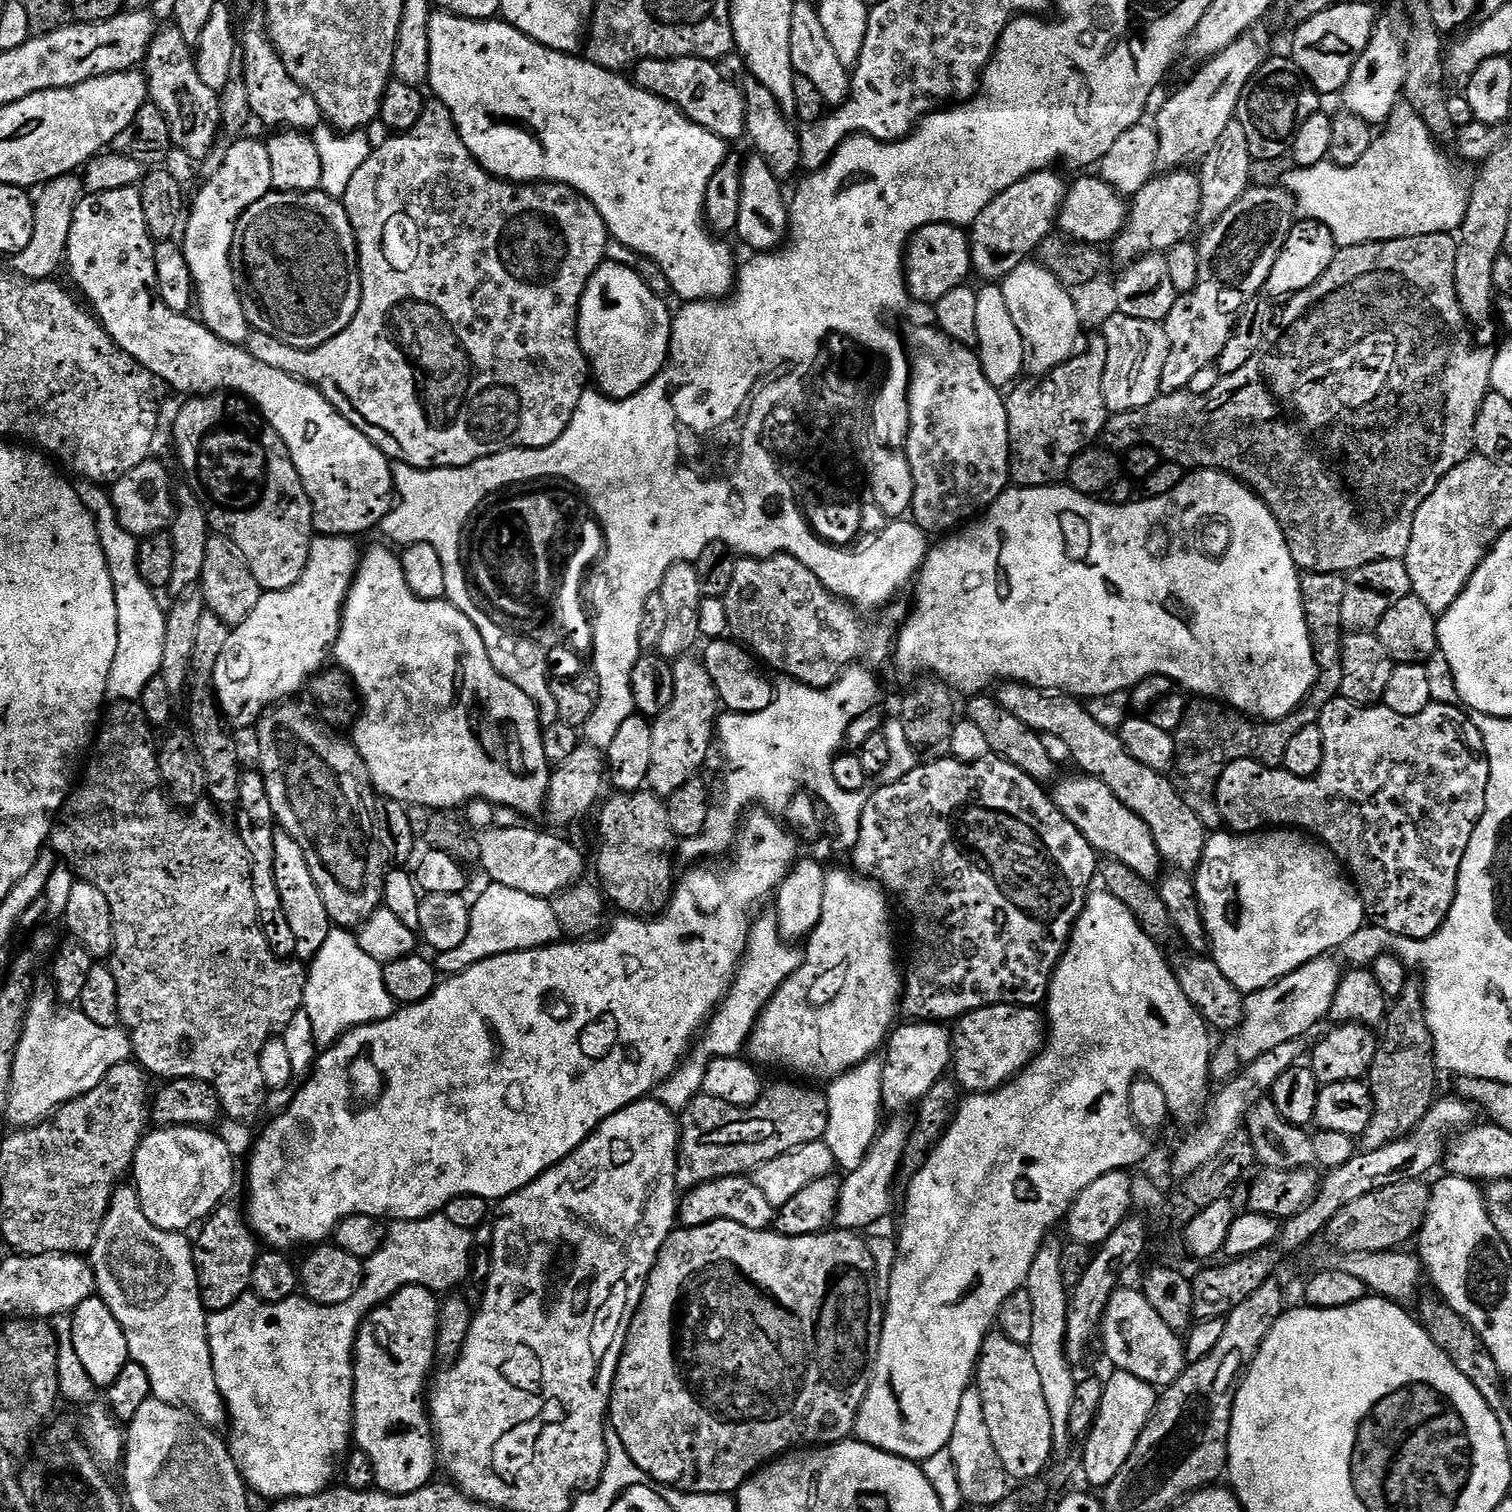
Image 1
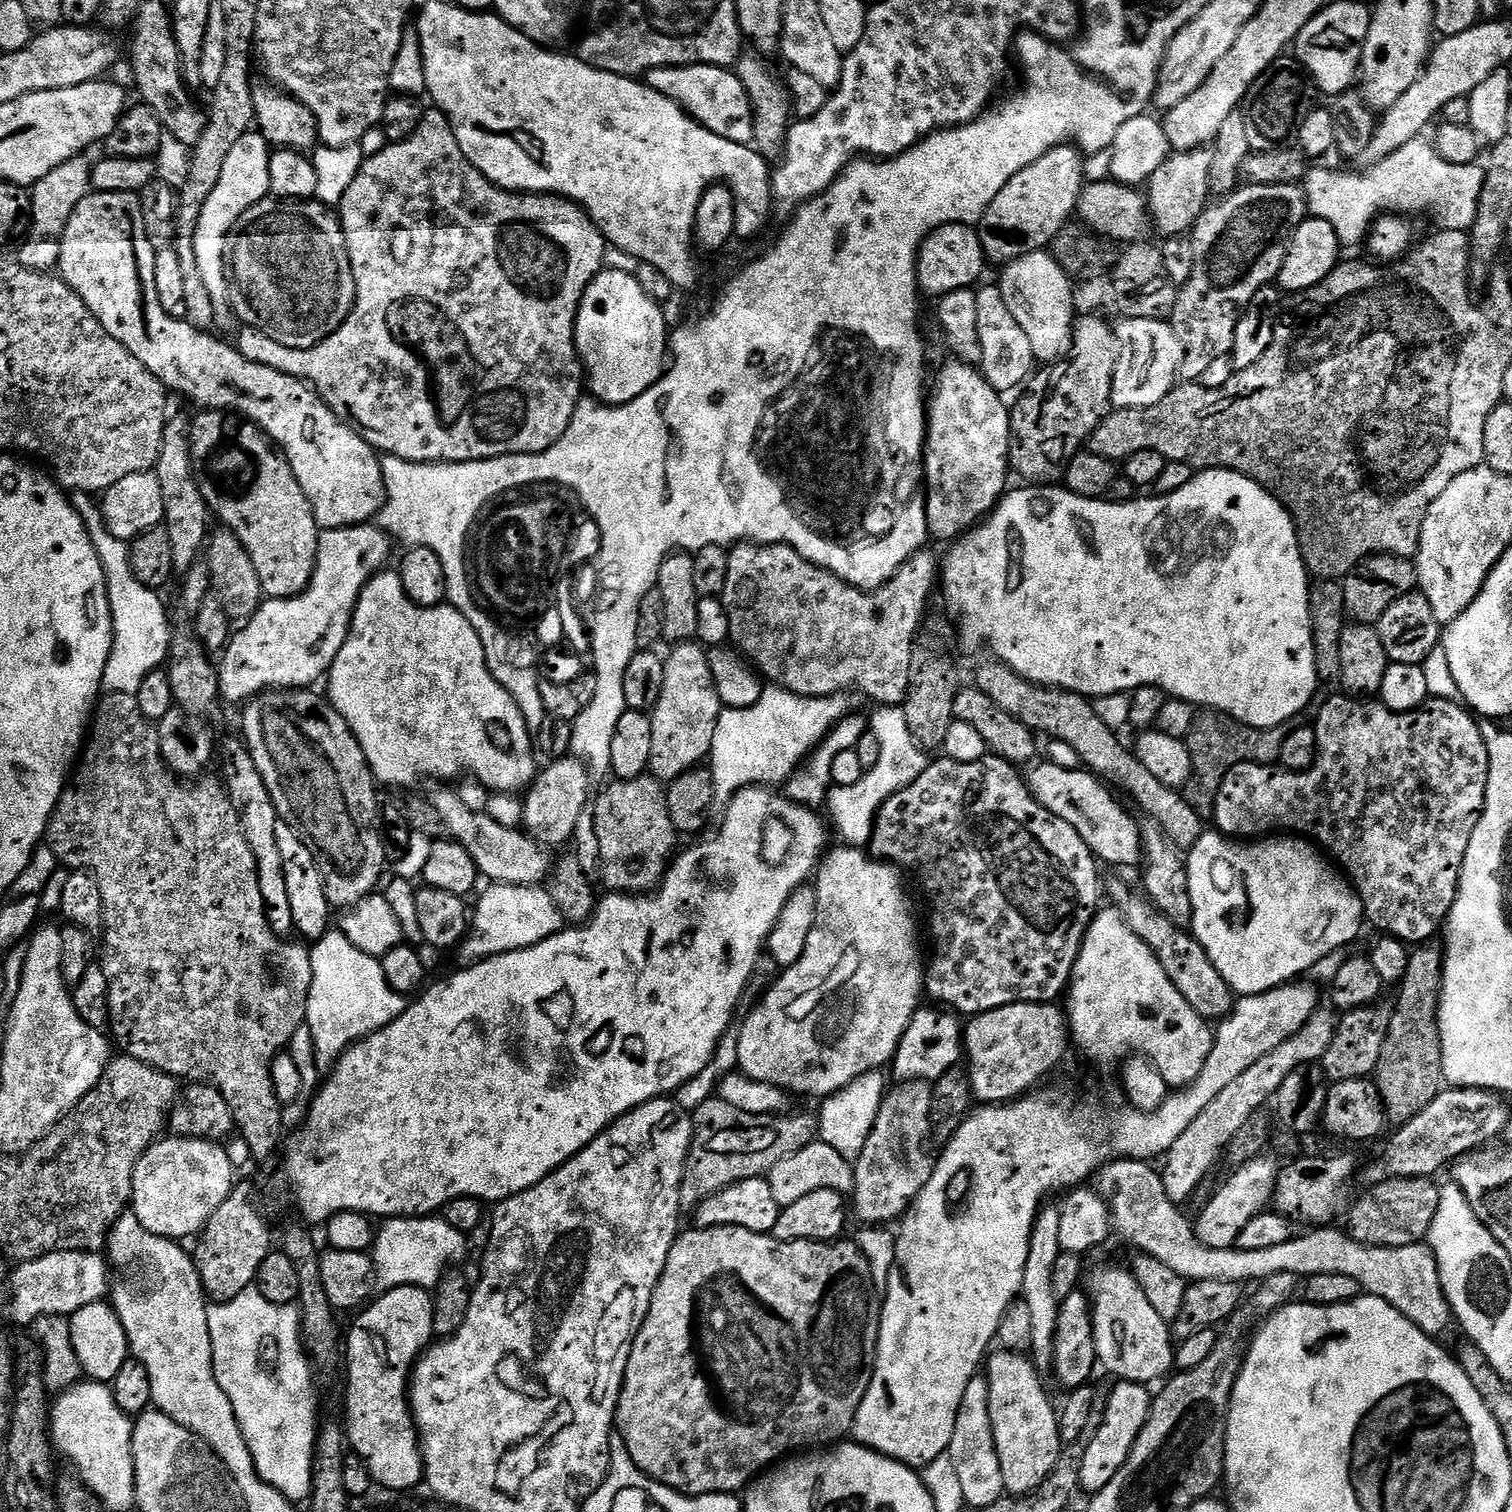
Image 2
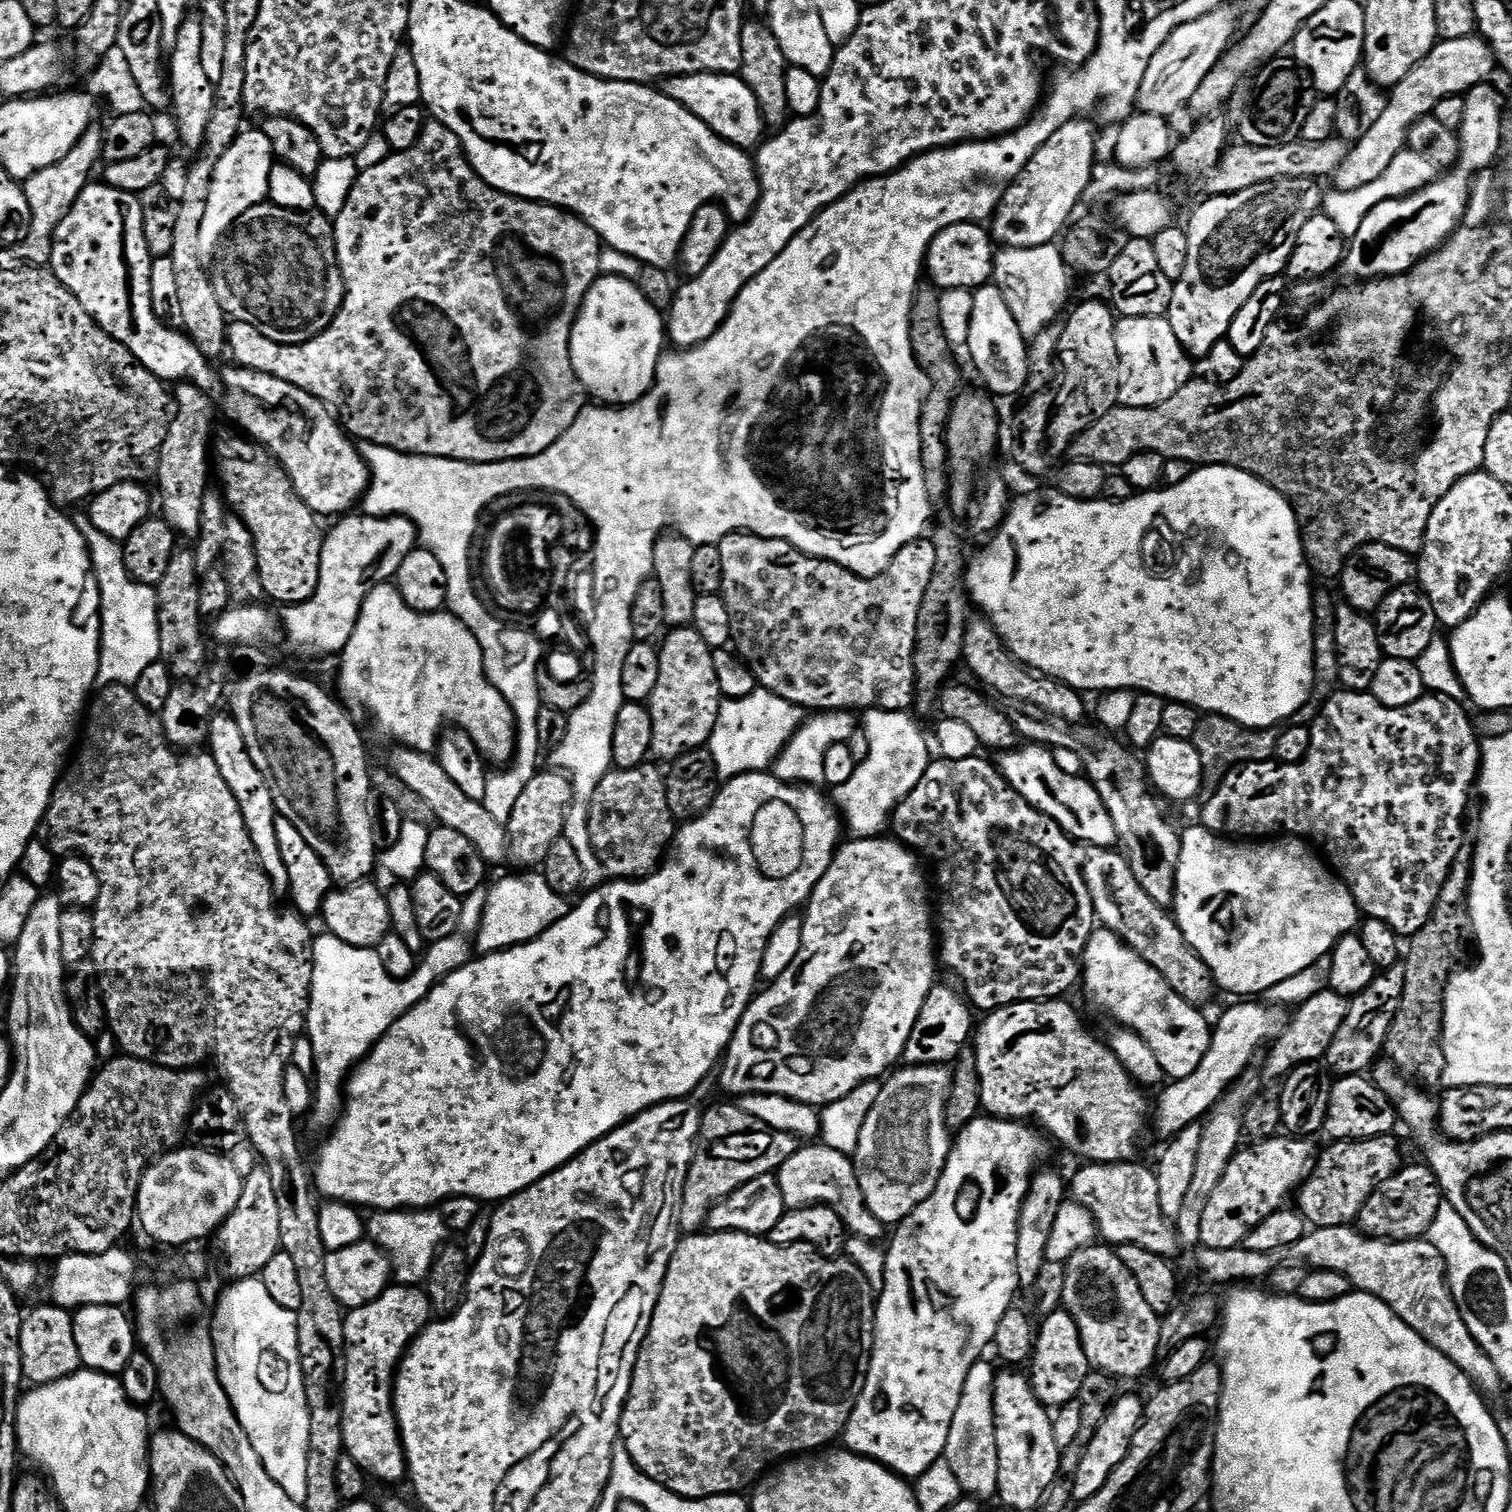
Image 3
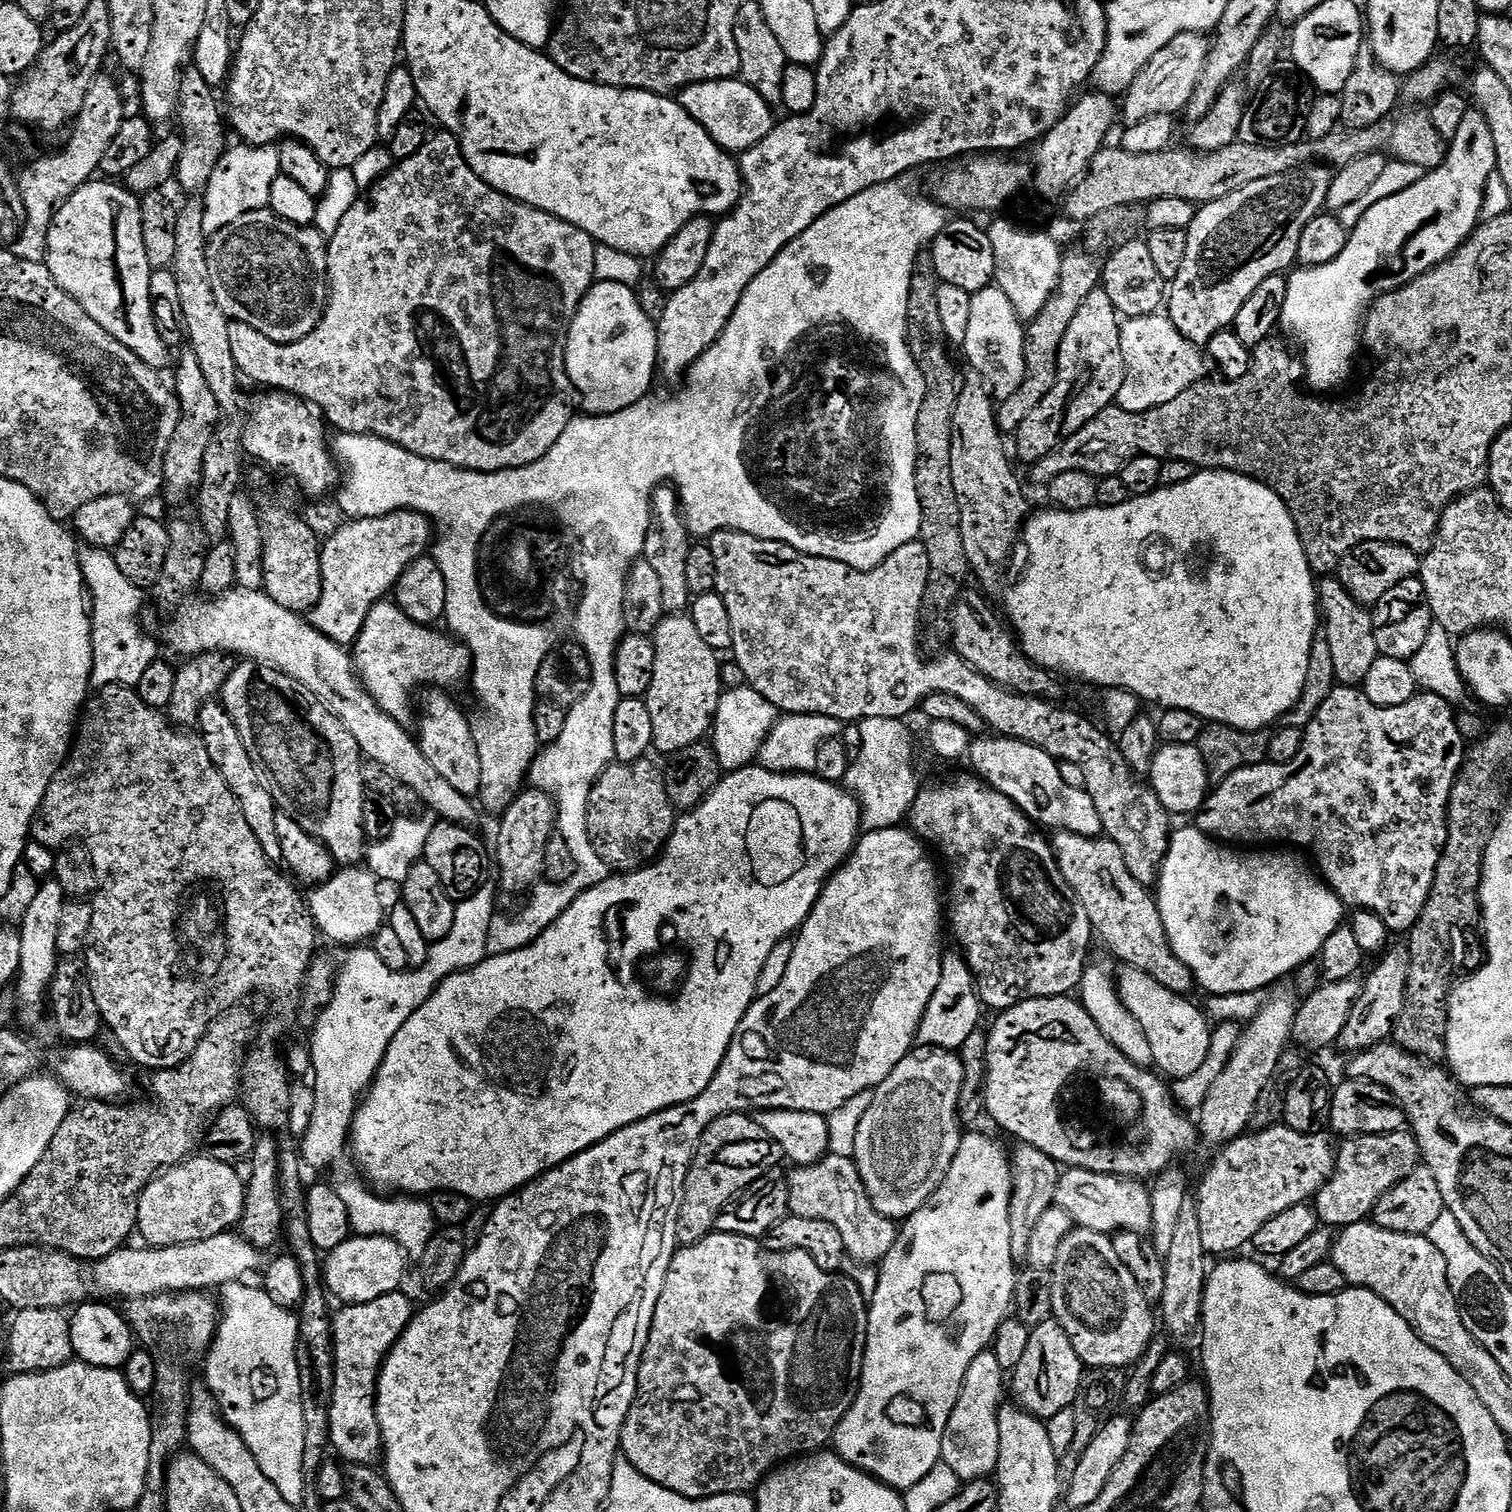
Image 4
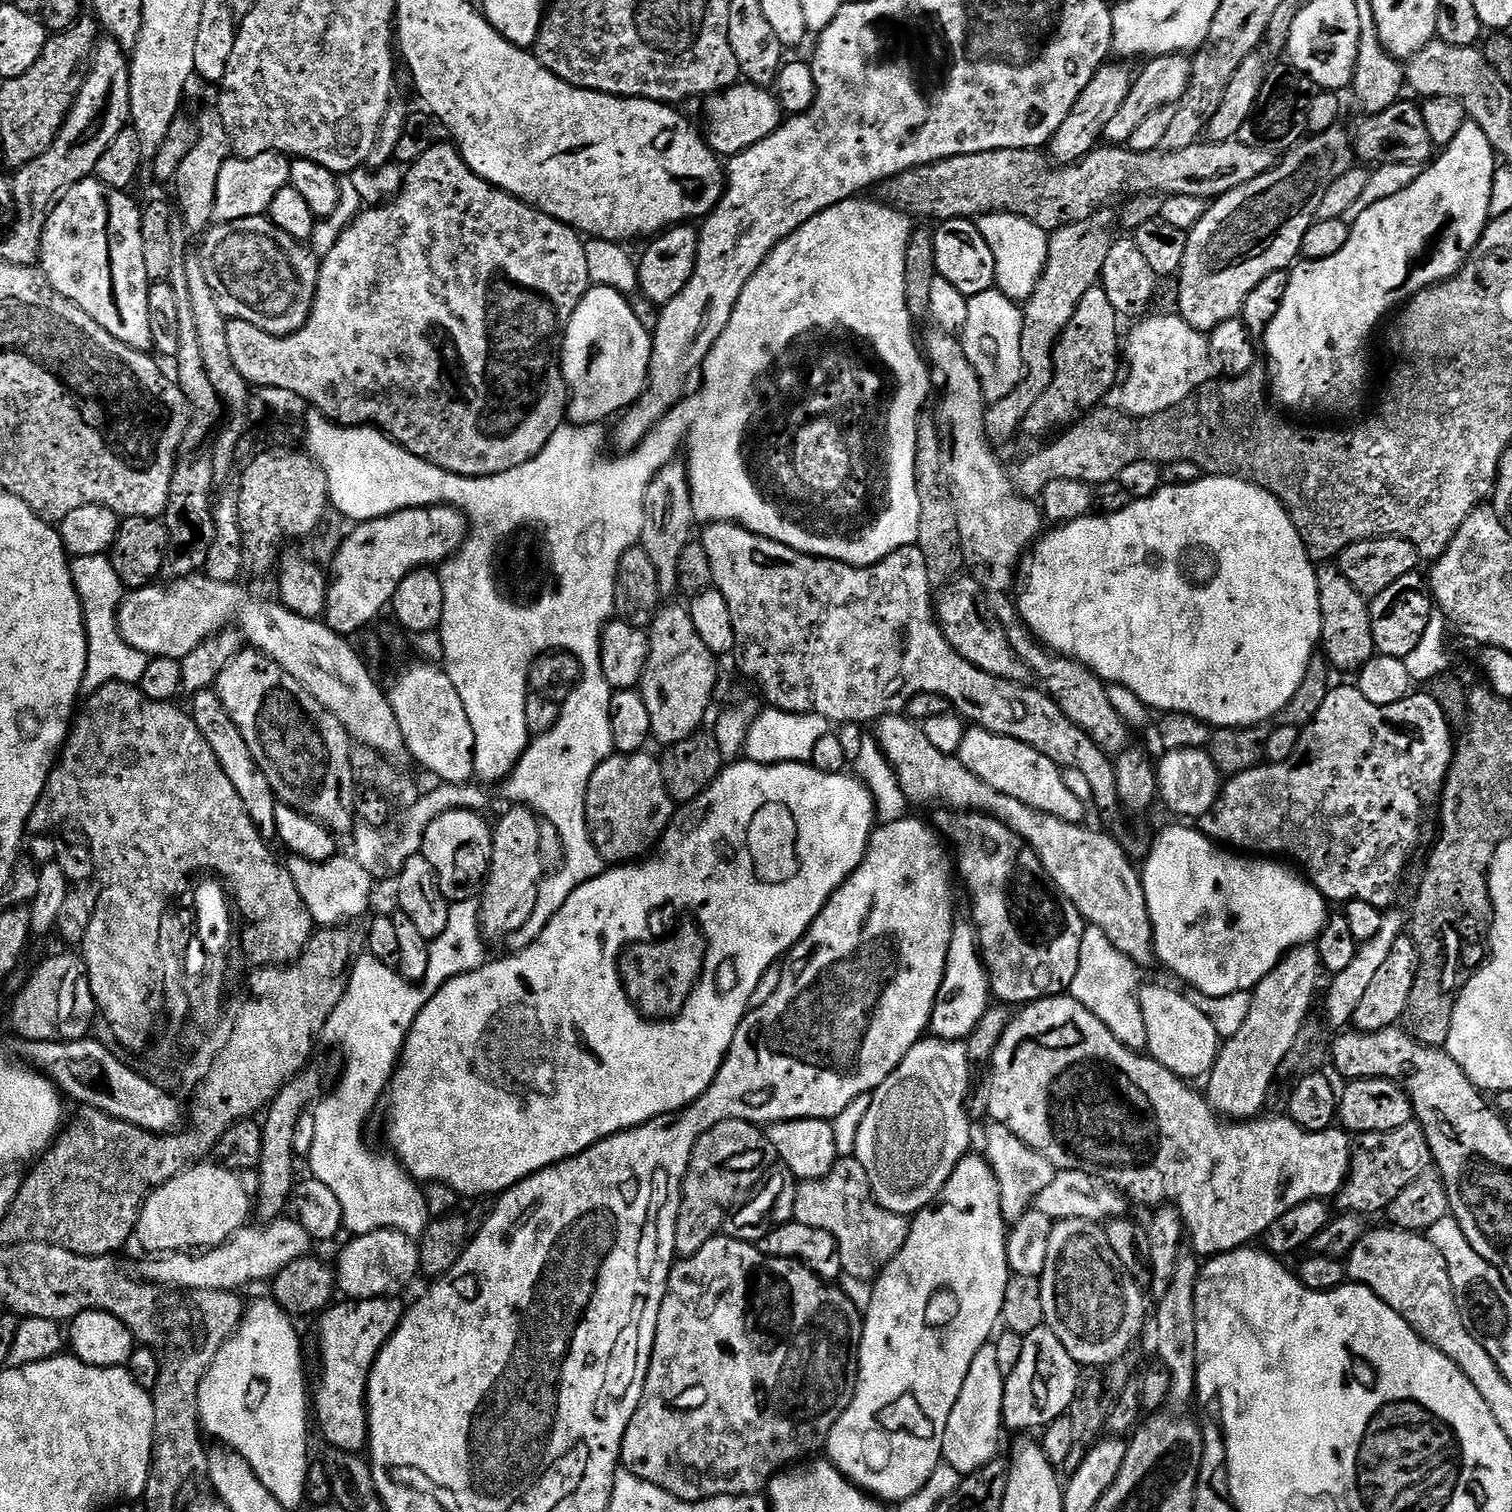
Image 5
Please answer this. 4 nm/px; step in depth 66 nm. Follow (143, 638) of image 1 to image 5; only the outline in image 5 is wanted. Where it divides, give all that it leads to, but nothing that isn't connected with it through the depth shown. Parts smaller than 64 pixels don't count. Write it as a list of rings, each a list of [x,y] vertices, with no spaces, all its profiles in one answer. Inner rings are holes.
[[[103,555],[77,556],[71,561],[70,567],[72,582],[84,611],[84,629],[88,639],[83,691],[91,694],[107,684],[139,685],[150,658],[142,650],[134,650],[134,646],[130,646],[120,633],[116,613],[126,589],[118,574],[114,574],[114,566],[107,555]]]

